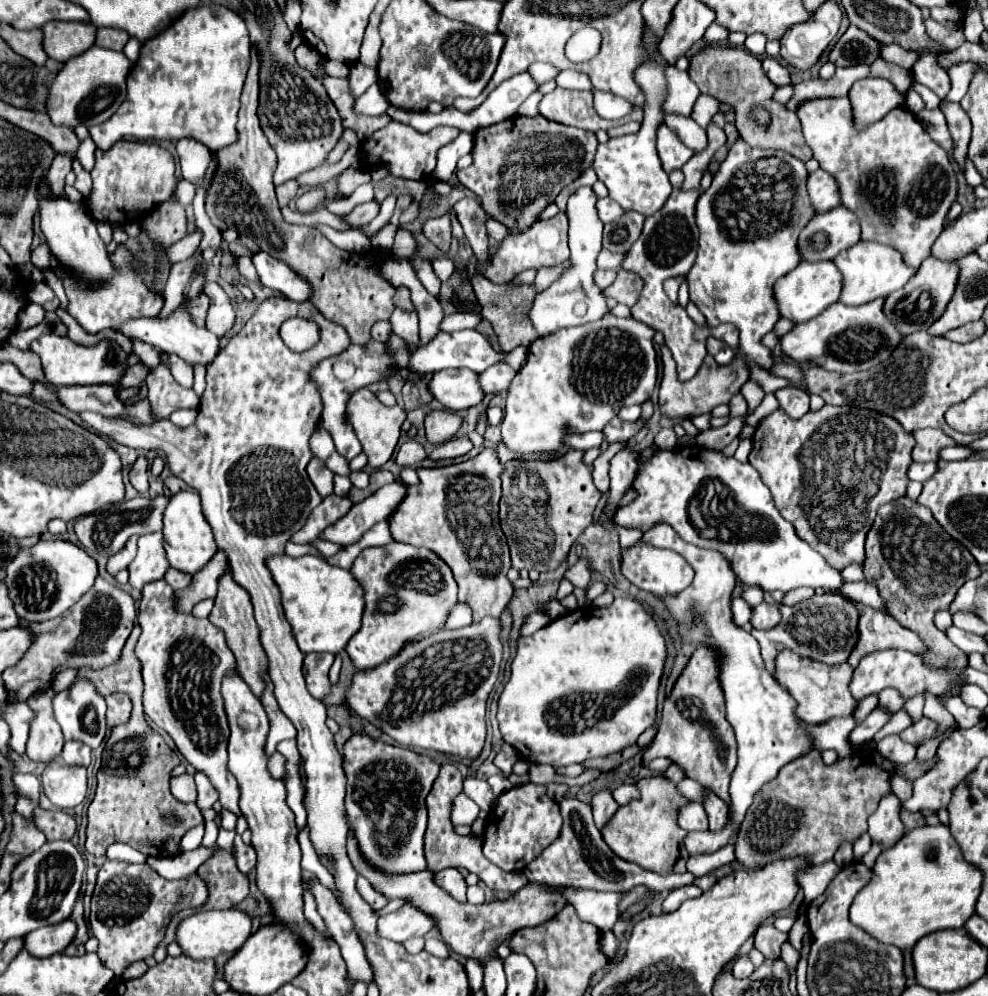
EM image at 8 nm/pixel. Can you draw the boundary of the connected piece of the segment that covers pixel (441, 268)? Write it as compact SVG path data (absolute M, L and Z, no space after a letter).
M439 258L439 260L433 260L433 270L435 270L435 276L439 276L439 280L447 280L453 272L453 262L447 260L447 258Z

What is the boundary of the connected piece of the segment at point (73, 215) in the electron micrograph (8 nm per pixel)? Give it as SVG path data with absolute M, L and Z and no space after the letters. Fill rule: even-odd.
M41 180L41 188L37 188L39 196L39 214L41 214L41 232L45 234L45 240L51 248L51 254L67 268L75 270L79 276L85 276L89 280L105 280L111 278L113 264L109 264L107 250L103 240L97 234L97 220L89 216L89 210L85 208L83 200L69 200L65 194L53 196L51 186L45 180Z

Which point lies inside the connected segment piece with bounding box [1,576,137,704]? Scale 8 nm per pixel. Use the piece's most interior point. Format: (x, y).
(90, 635)

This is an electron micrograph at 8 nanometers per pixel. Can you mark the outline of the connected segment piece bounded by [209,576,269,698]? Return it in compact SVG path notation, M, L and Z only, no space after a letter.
M223 576L219 580L219 592L217 592L215 606L211 610L209 620L225 632L227 644L229 644L229 648L235 654L235 660L237 660L237 672L249 684L253 694L257 694L257 698L261 698L261 692L265 690L265 680L261 680L261 672L265 672L269 668L267 656L265 656L265 652L259 644L259 626L257 626L255 616L253 616L251 598L231 576Z

